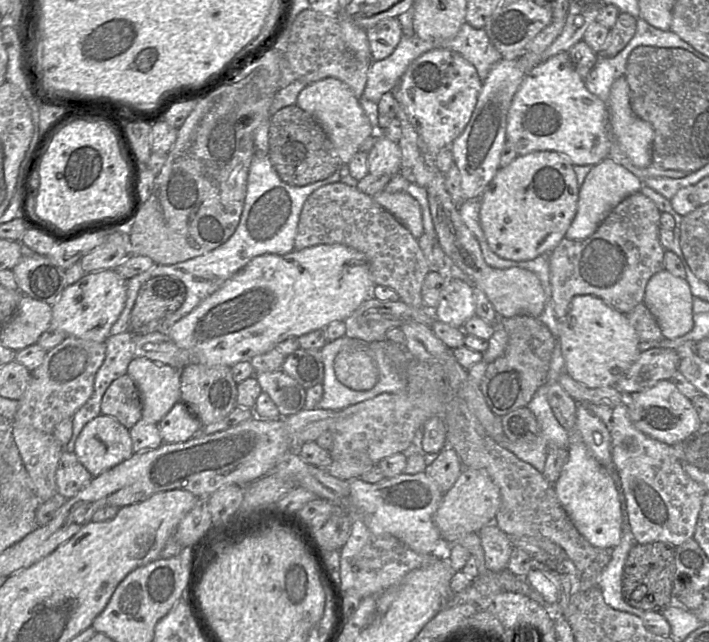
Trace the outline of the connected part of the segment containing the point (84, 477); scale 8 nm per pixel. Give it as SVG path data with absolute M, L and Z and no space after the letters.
M63 450L56 471L58 495L68 500L76 496L92 479L92 474L82 465L76 454Z

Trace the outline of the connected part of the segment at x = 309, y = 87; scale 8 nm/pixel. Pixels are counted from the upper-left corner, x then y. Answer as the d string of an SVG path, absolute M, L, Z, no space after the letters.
M330 77L307 84L298 94L296 105L320 123L332 144L334 157L341 166L347 165L353 156L361 150L365 140L377 133L377 129L370 124L359 99L339 79Z

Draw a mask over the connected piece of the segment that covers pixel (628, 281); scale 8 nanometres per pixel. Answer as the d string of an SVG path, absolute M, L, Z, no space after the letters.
M636 192L613 208L589 237L583 240L570 240L565 236L549 253L550 284L557 319L568 313L571 300L576 295L593 295L624 314L642 303L649 279L664 269L665 249L660 242L660 217L661 212L655 203L641 192Z

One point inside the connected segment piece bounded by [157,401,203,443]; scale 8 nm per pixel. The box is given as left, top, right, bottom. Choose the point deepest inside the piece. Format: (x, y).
(177, 425)

